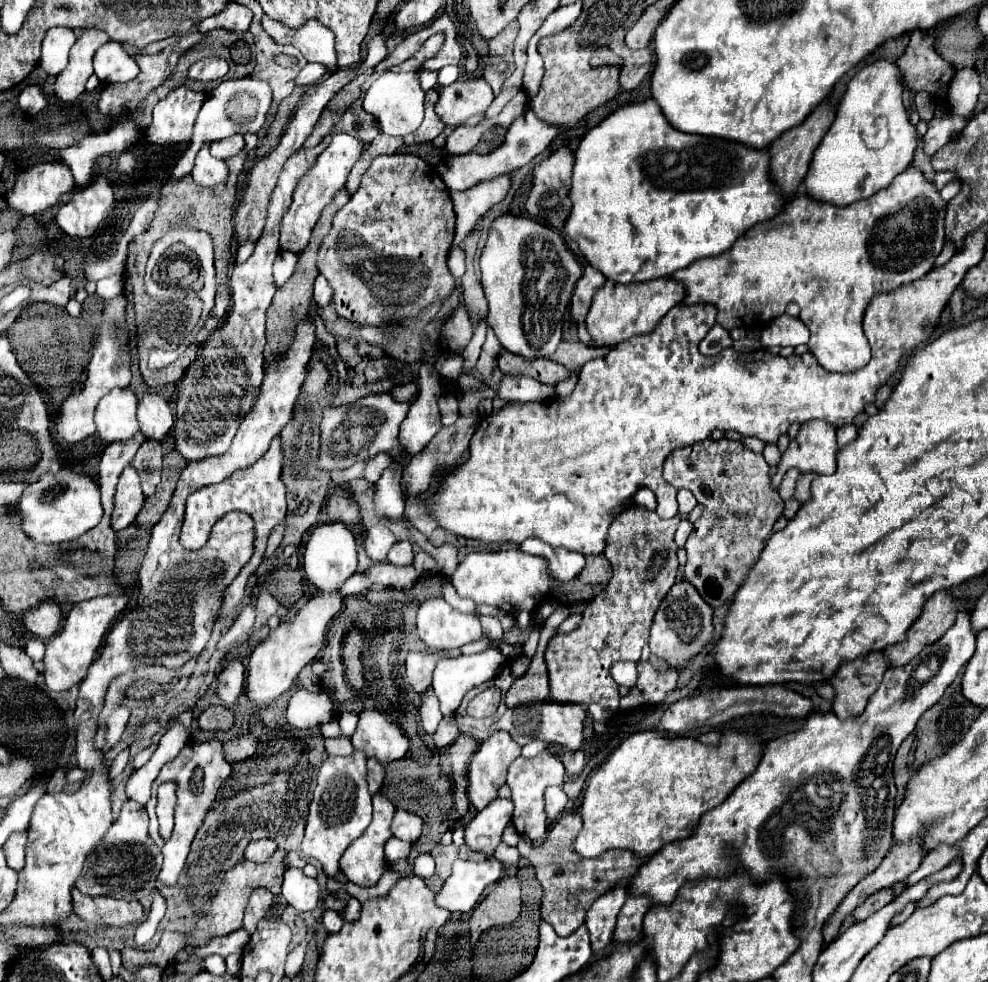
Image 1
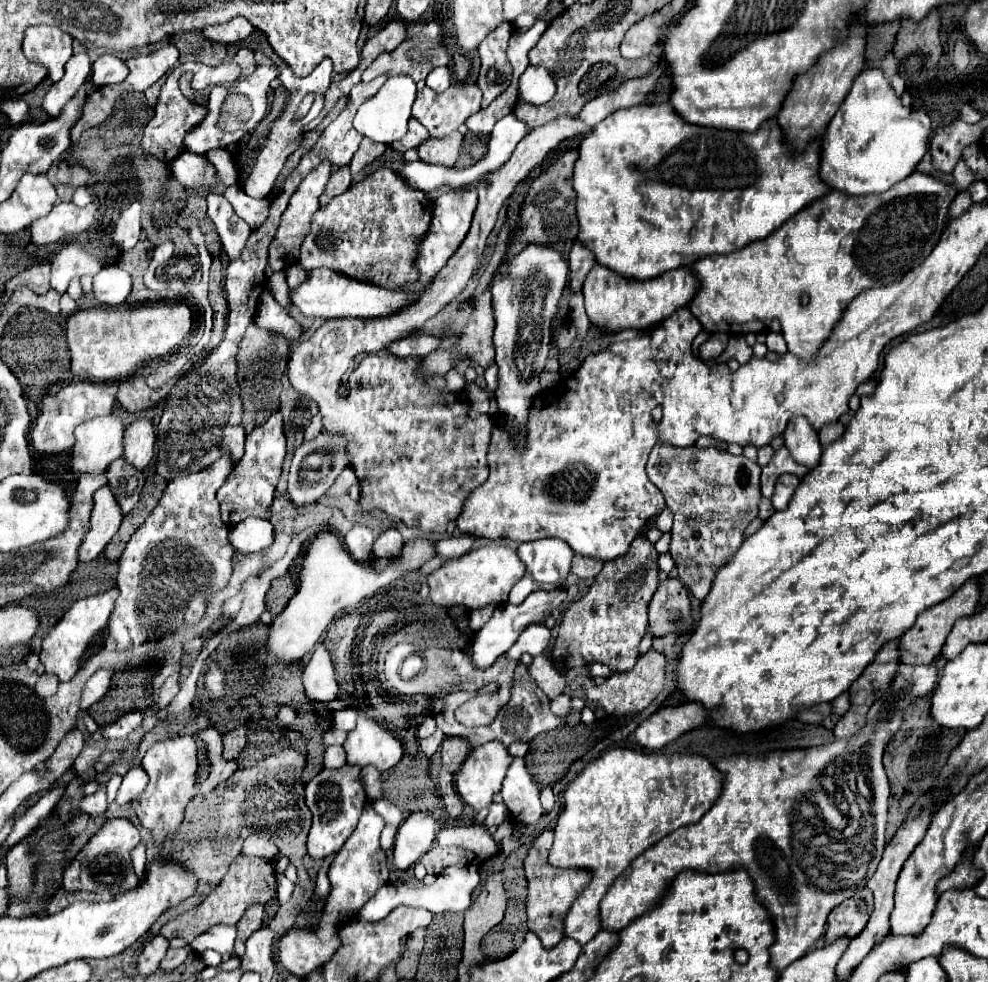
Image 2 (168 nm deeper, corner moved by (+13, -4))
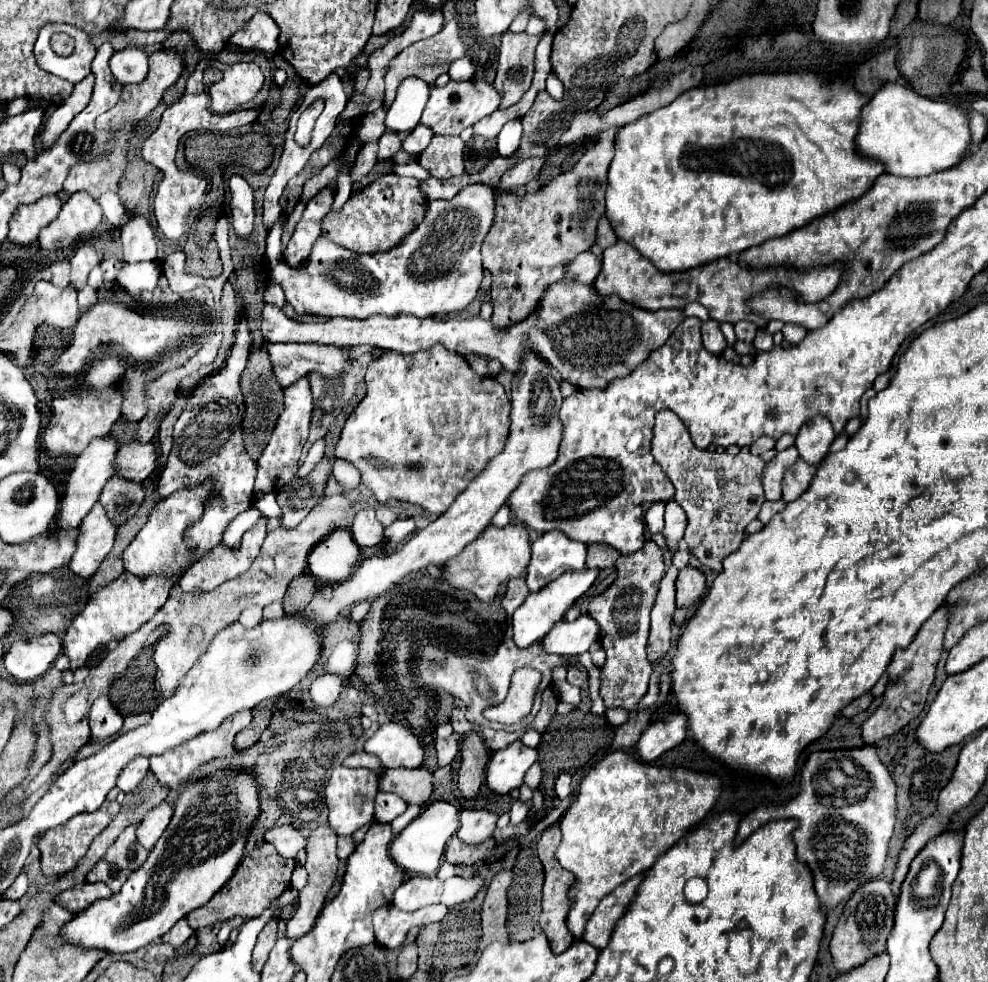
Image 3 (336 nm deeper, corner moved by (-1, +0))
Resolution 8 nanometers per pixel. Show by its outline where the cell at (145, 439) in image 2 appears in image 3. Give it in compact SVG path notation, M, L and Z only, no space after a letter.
M133 440L119 448L117 474L127 480L143 482L153 476L153 472L157 470L157 462L159 462L159 456L157 456L155 442Z

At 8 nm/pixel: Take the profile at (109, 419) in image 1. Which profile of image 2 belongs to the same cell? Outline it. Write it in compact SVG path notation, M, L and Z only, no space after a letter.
M99 416L75 430L71 470L77 476L103 474L105 468L123 456L123 422L117 416Z

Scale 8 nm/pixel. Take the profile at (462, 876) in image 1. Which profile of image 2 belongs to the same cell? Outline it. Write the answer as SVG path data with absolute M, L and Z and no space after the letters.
M475 864L457 868L457 866L449 866L445 868L437 880L429 886L407 886L407 884L385 884L377 890L377 894L357 912L359 918L369 920L369 922L377 922L381 918L385 918L393 908L397 906L413 906L413 908L427 908L433 914L441 914L441 912L463 912L469 908L471 904L471 894L479 884L479 872Z

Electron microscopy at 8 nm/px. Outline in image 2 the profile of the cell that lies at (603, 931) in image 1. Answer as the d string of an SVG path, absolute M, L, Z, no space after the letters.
M611 748L597 760L589 762L565 790L565 808L555 822L555 844L549 852L549 864L557 868L583 868L591 872L591 880L577 896L565 916L565 936L587 944L599 932L599 902L613 880L629 868L633 858L657 844L673 830L701 820L721 794L723 774L711 762L695 754L643 754L629 748Z

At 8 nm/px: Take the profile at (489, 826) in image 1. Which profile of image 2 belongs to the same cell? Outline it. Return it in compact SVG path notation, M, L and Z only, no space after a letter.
M491 804L491 812L489 812L487 820L485 820L485 826L487 828L489 826L499 826L501 822L507 820L507 816L509 816L509 810L505 808L505 804Z

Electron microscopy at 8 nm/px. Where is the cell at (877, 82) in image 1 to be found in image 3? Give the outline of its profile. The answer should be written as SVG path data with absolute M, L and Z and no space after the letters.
M881 82L877 92L861 108L861 124L855 138L857 152L883 164L885 174L899 178L927 176L961 162L971 144L967 114L947 102L933 102L899 82Z

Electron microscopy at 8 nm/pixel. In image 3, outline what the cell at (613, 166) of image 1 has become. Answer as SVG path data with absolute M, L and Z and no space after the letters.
M773 72L773 74L748 74L743 78L731 80L729 84L711 84L699 86L683 92L675 102L657 108L655 112L643 114L631 124L619 128L615 136L615 158L611 160L607 174L607 192L605 192L605 216L611 222L619 240L629 242L633 248L651 260L661 272L683 272L695 266L703 266L711 260L725 256L735 256L751 246L759 246L771 238L785 236L787 232L809 224L813 218L823 216L829 210L839 208L847 200L857 200L867 192L873 180L883 174L883 166L875 160L867 160L855 152L855 134L859 126L859 106L867 102L865 96L859 96L853 86L843 84L841 80L827 80L811 72Z

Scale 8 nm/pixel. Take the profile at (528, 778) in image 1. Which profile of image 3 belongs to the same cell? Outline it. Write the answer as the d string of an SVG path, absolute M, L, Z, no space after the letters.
M535 762L535 764L527 770L523 784L527 784L533 792L539 790L539 784L541 784L541 764L539 764L539 762Z

